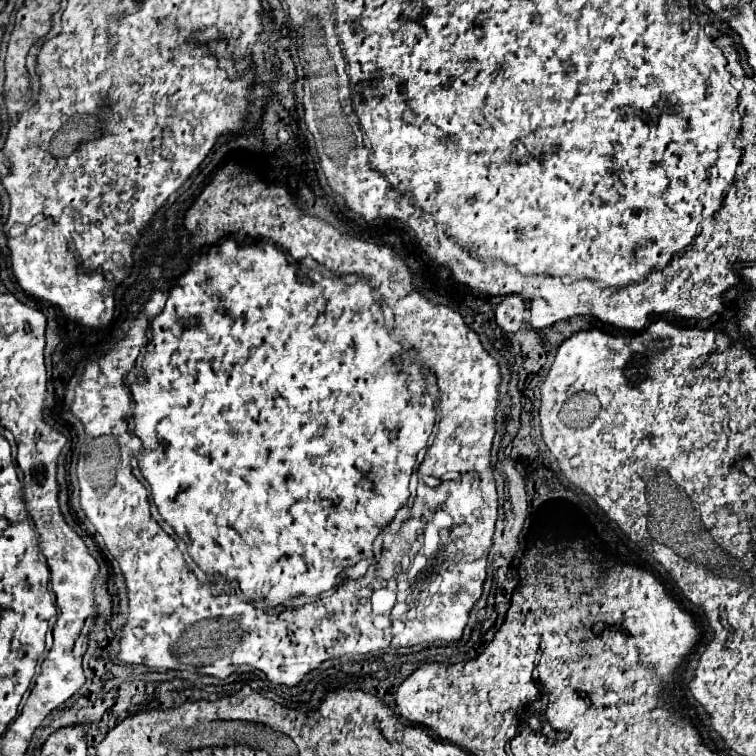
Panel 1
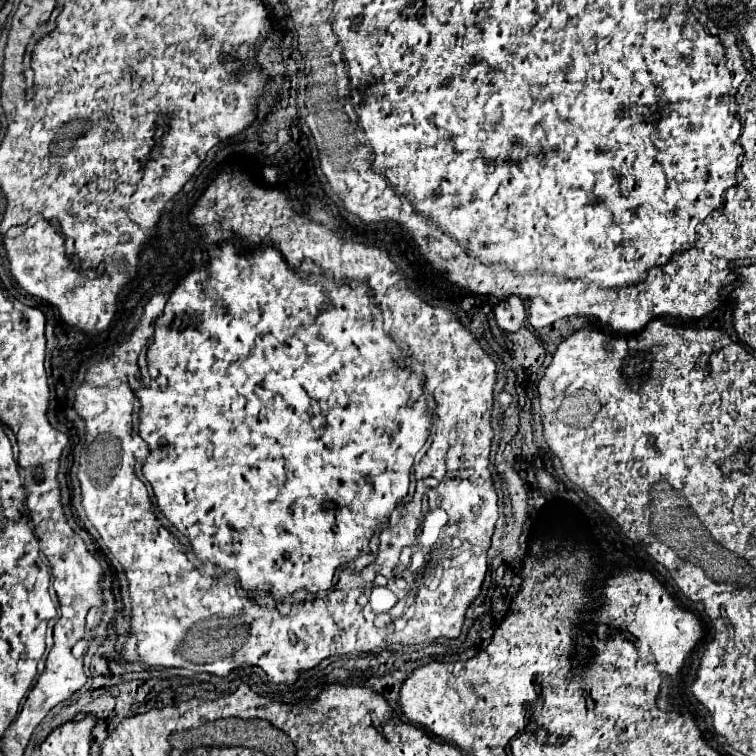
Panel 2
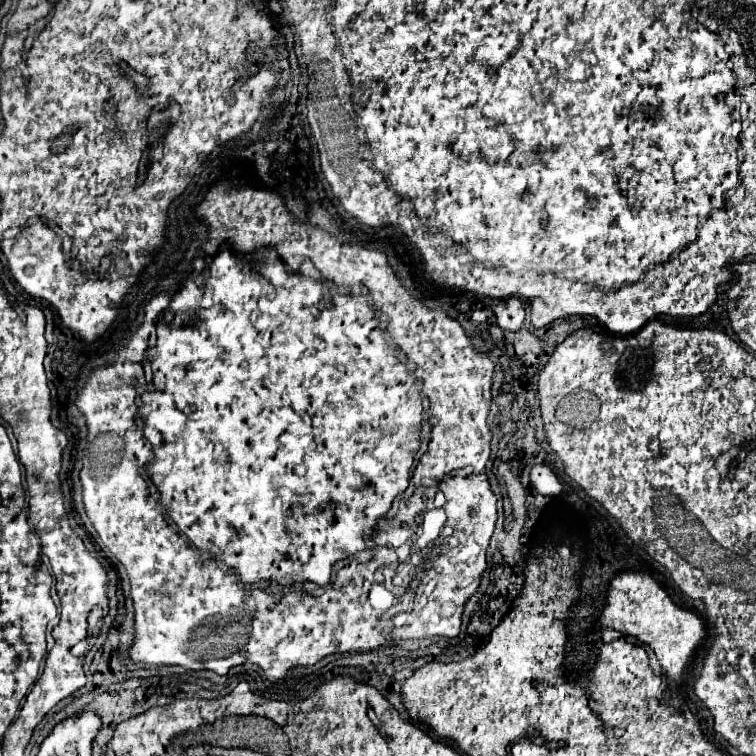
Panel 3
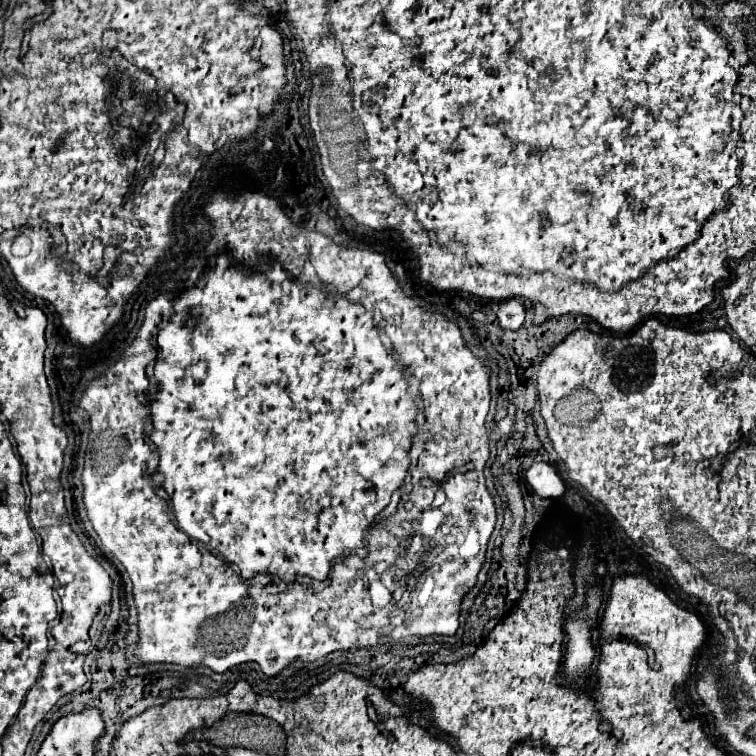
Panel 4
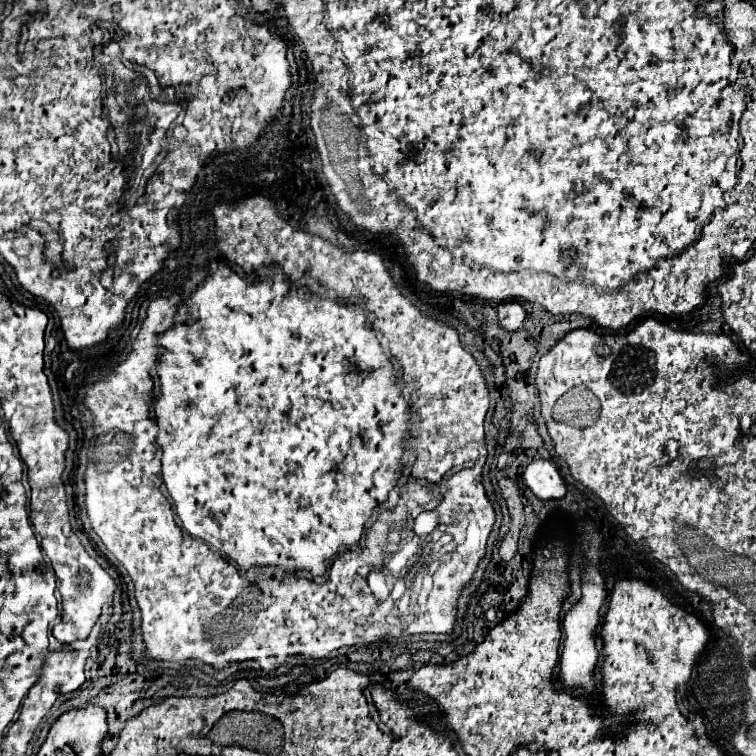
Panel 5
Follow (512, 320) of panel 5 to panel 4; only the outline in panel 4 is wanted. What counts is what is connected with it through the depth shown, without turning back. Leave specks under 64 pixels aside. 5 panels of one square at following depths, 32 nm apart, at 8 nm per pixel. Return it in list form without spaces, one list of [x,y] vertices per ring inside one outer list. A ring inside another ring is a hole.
[[[512,298],[508,302],[498,302],[496,316],[502,330],[518,330],[524,324],[524,306],[520,300]]]

